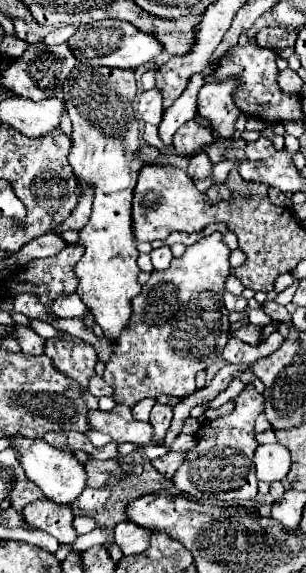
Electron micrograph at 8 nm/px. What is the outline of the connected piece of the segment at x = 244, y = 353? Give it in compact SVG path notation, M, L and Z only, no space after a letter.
M274 331L274 335L270 335L266 341L262 341L260 345L248 345L248 343L240 343L236 339L228 339L228 345L224 347L224 359L228 363L254 363L254 361L260 361L268 355L272 355L280 345L282 345L284 337L280 331Z

